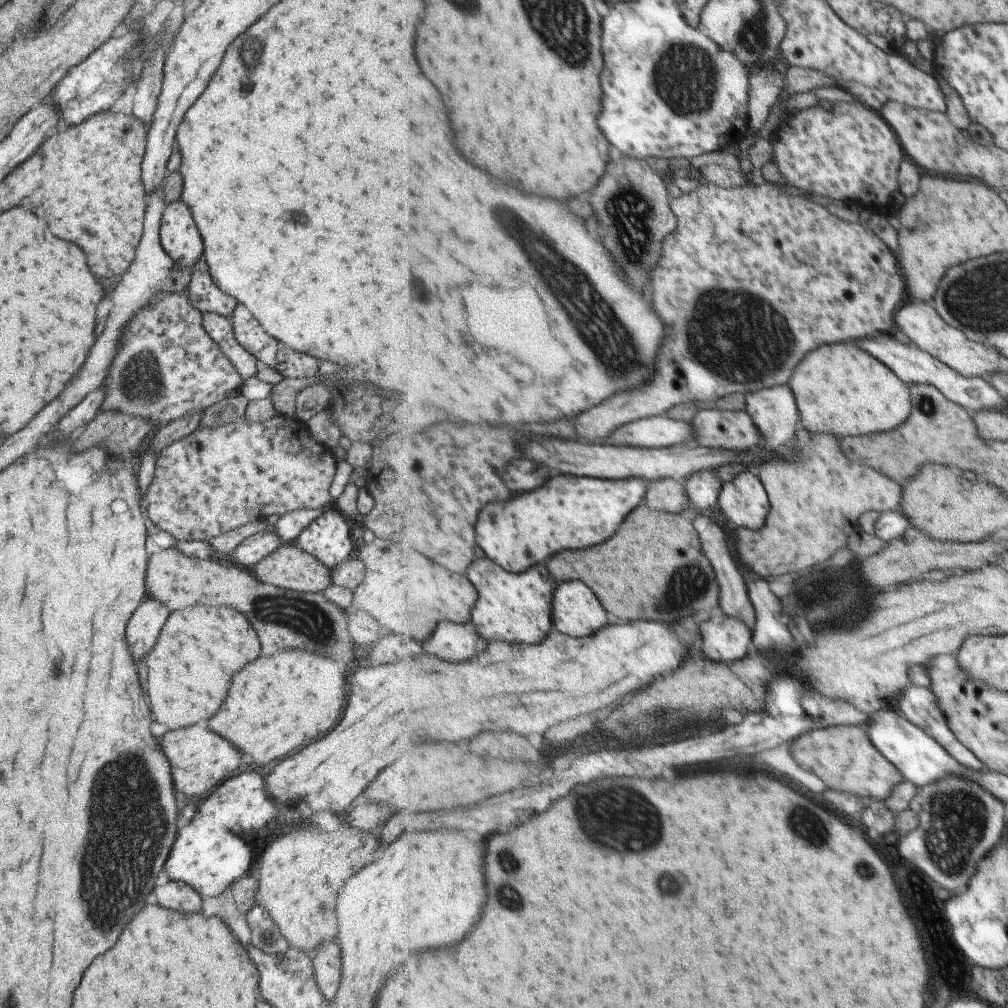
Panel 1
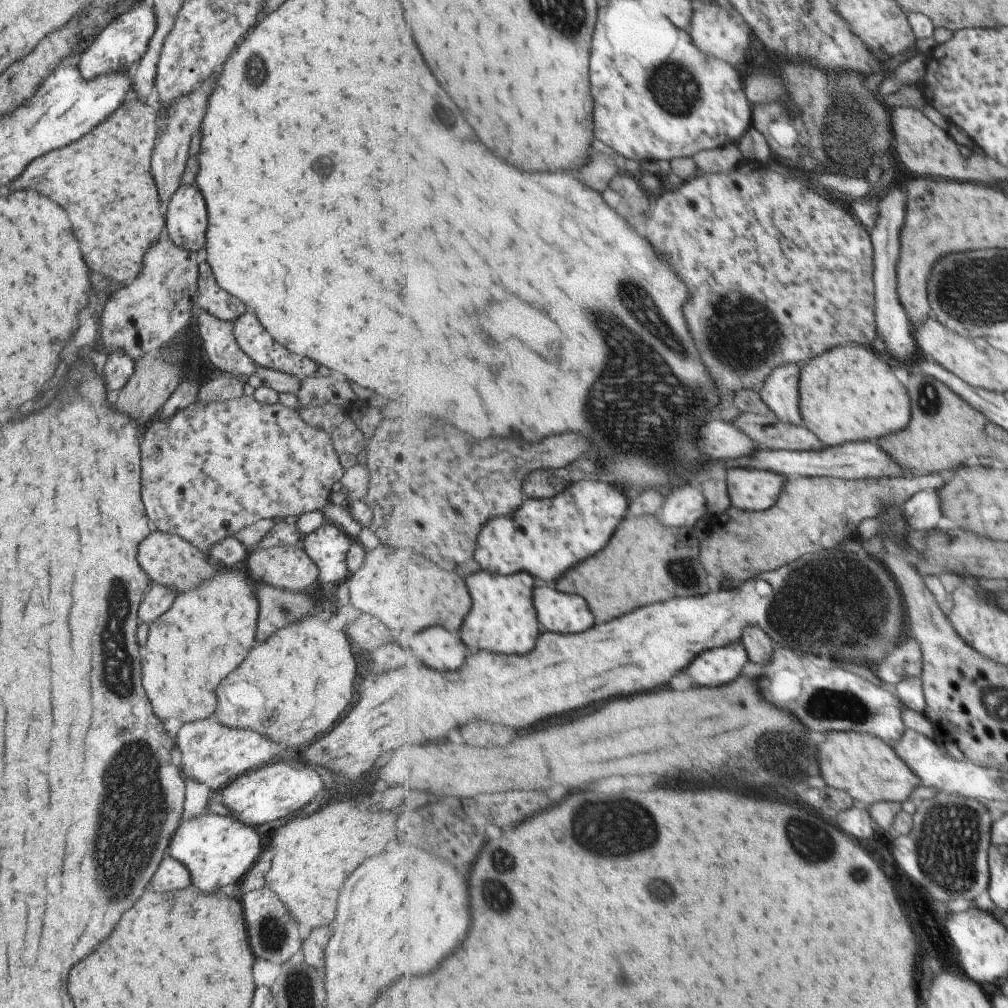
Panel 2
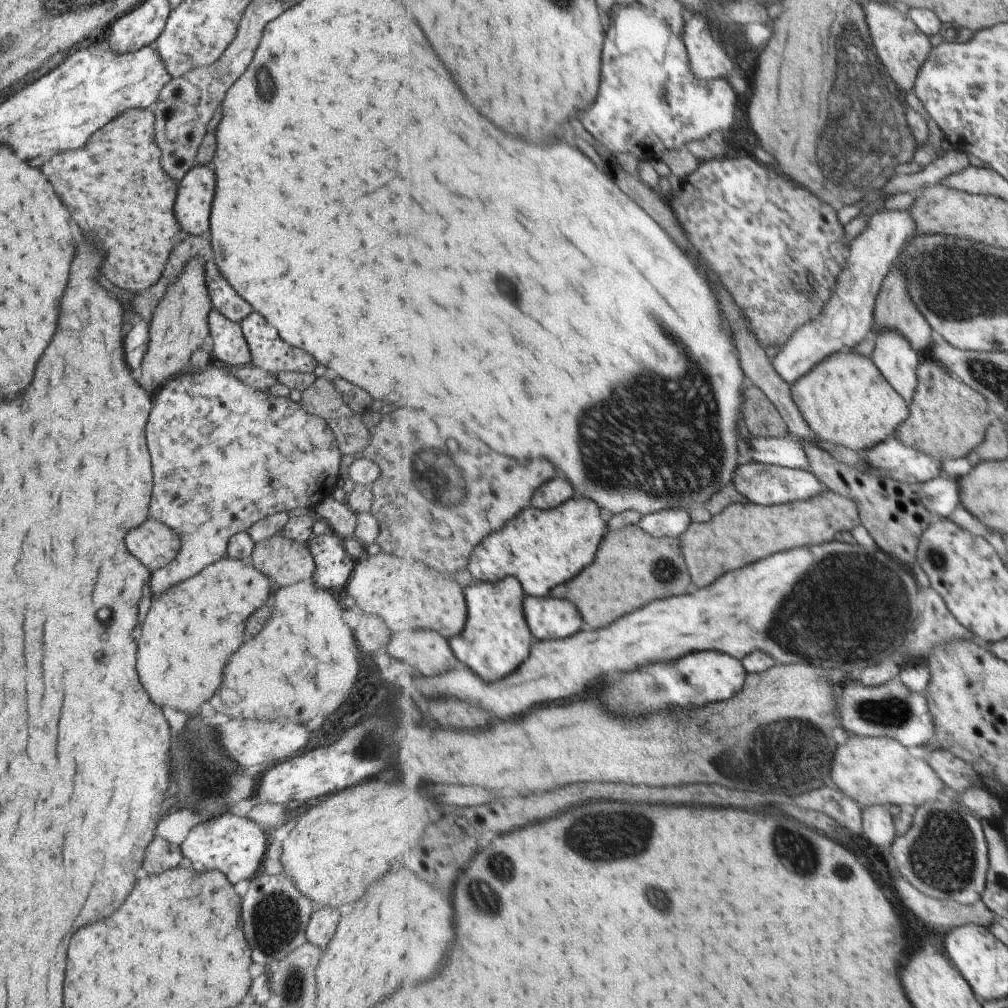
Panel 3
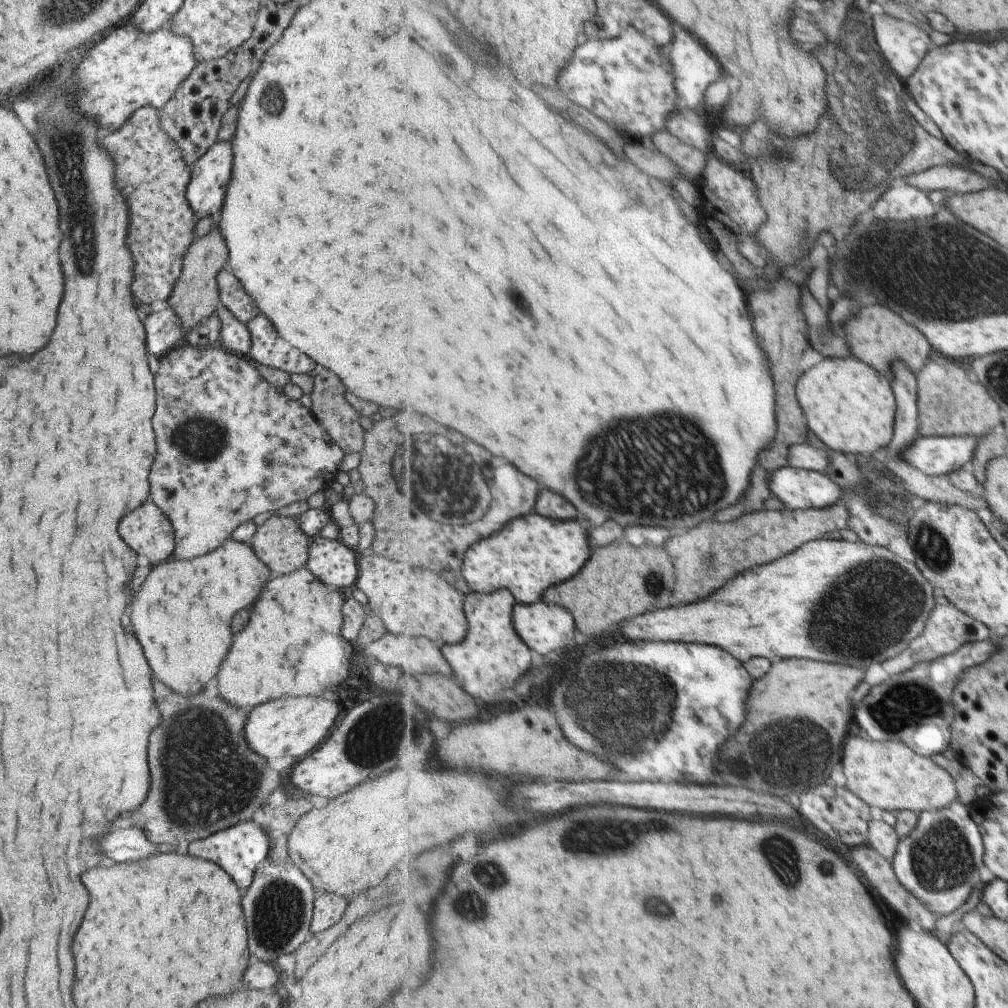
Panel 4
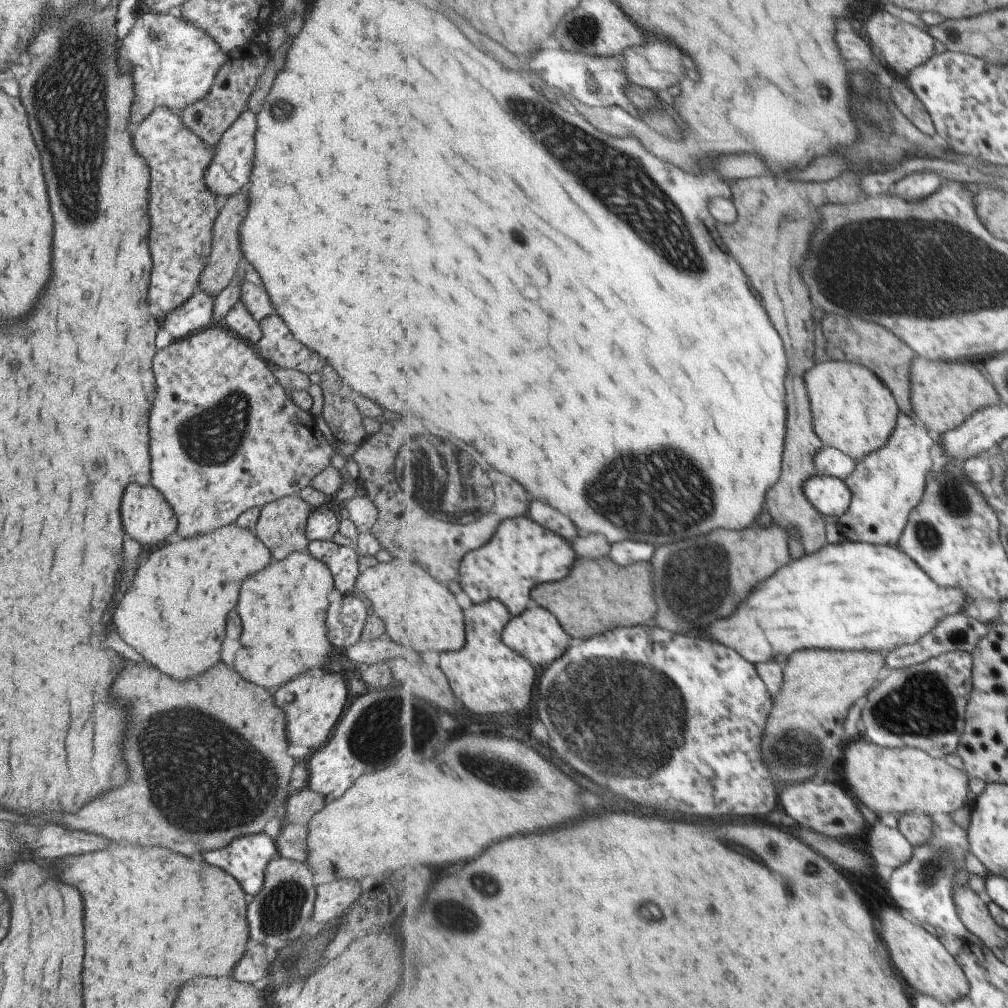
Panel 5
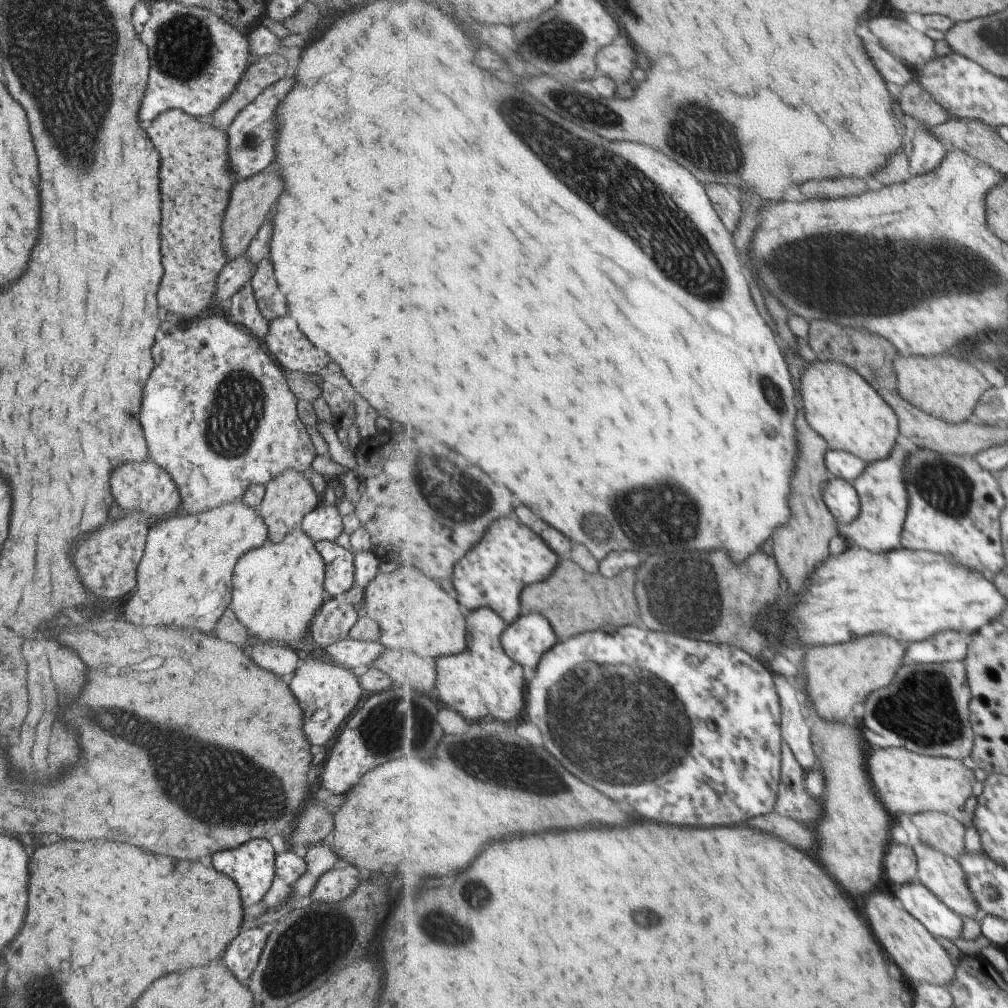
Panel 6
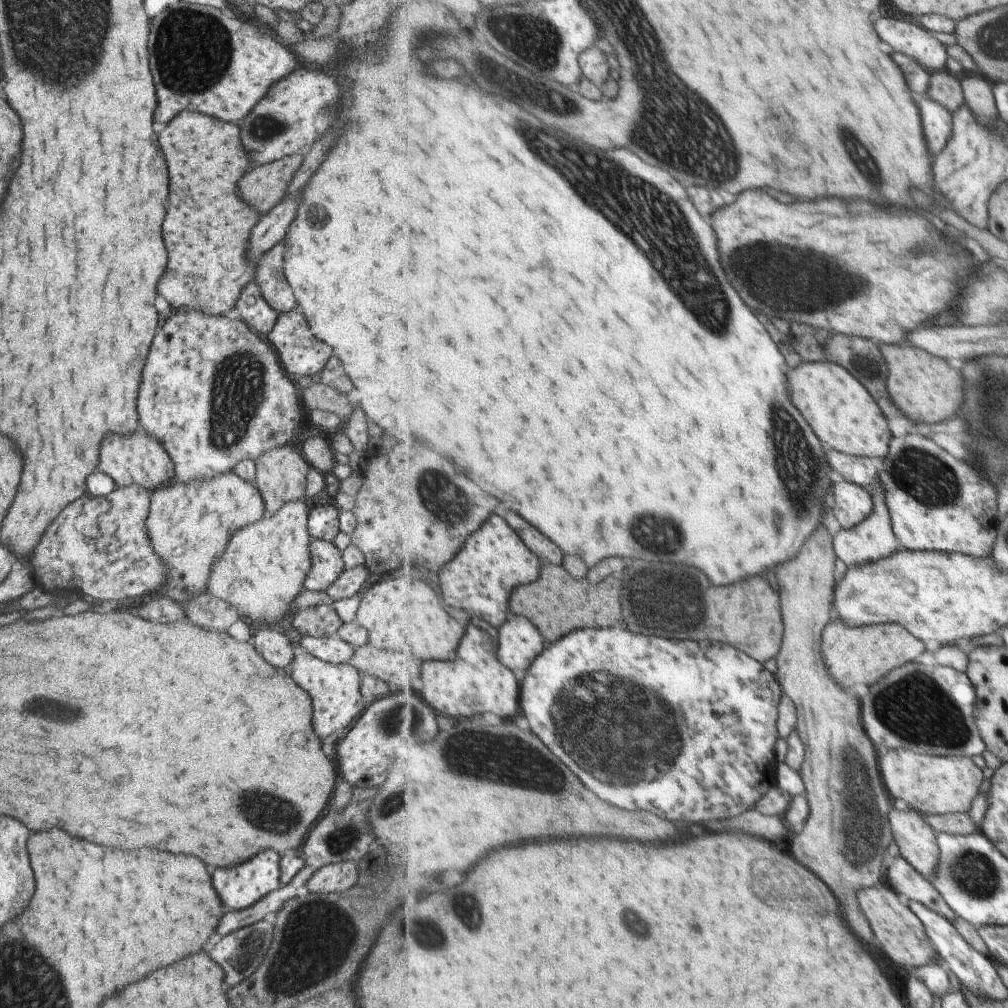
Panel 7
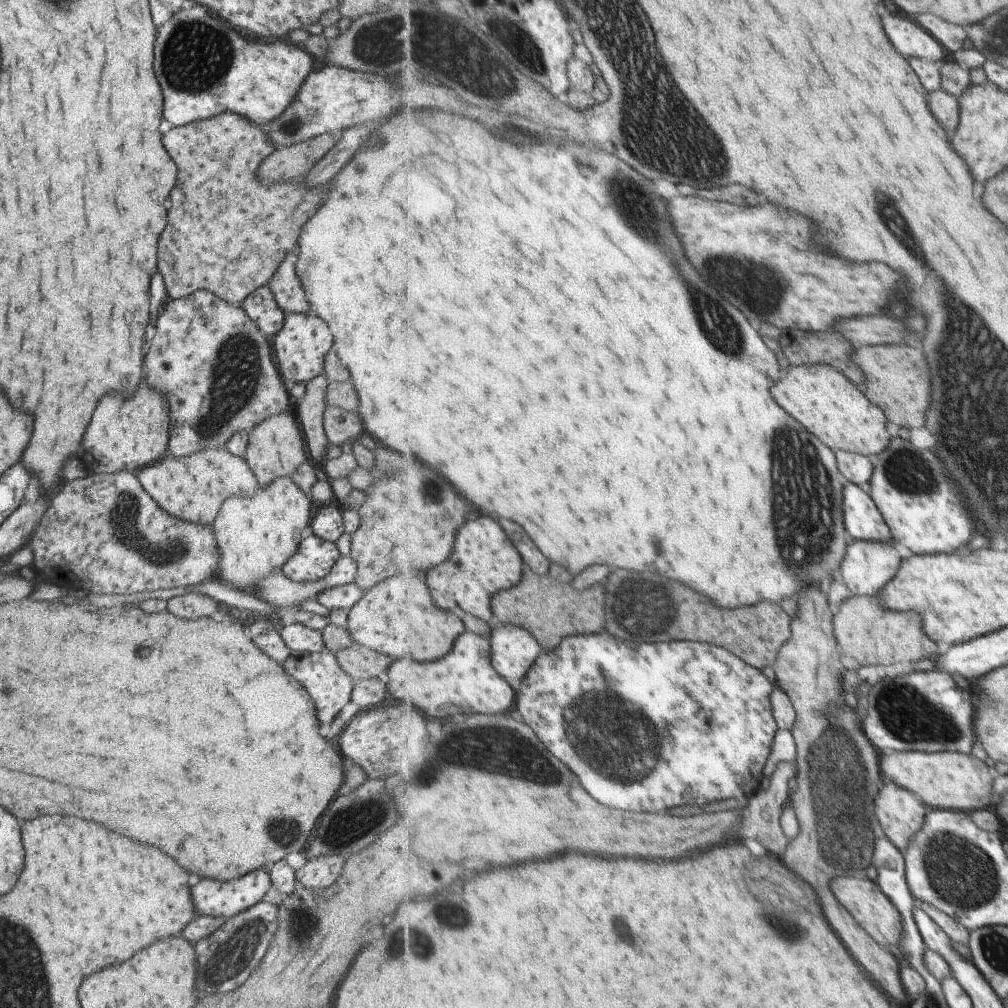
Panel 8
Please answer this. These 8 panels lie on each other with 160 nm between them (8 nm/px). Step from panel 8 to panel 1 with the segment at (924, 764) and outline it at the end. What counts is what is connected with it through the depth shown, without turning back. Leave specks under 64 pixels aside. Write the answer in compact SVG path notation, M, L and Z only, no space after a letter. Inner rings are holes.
M837 725L806 732L793 742L792 757L805 770L816 774L829 789L850 792L872 799L887 799L905 780L902 772L873 744L859 725Z

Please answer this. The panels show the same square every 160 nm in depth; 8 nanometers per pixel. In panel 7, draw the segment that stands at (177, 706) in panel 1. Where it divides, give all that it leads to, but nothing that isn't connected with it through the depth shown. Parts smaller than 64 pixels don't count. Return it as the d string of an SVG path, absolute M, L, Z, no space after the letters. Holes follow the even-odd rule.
M233 471L216 476L208 481L191 481L181 483L177 478L169 485L161 485L148 495L150 505L146 518L146 532L152 551L162 561L164 569L164 581L152 594L157 592L155 598L141 604L137 608L137 616L151 620L151 622L175 622L183 618L183 604L193 598L197 592L205 592L207 580L209 580L213 562L224 551L228 538L240 528L261 520L264 504L261 500L255 484L244 482Z

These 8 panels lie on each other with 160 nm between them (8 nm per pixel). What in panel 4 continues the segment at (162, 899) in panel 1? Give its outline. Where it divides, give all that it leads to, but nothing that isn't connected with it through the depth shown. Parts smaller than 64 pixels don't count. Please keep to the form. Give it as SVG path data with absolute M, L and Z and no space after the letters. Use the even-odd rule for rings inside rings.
M123 830L103 836L99 846L107 858L107 866L117 862L135 862L157 854L157 845L151 844L143 830Z

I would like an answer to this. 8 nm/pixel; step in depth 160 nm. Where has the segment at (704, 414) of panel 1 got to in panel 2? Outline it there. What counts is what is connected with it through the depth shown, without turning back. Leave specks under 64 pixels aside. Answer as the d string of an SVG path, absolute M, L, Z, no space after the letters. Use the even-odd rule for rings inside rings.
M773 411L771 414L741 412L731 423L759 449L815 452L826 447L807 426L785 423Z

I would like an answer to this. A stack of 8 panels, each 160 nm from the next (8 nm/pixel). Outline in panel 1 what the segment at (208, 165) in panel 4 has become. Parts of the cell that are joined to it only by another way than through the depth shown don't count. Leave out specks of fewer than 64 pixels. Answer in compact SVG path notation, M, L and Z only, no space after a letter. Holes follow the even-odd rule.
M181 200L163 207L158 230L161 248L176 267L191 270L202 256L202 240L190 209Z

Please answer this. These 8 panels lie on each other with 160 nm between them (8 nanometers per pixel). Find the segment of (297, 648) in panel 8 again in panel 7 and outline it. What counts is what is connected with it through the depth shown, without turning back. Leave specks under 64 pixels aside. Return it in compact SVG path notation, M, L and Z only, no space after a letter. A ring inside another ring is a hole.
M336 634L330 637L304 637L300 641L299 650L305 650L328 663L347 663L357 648Z

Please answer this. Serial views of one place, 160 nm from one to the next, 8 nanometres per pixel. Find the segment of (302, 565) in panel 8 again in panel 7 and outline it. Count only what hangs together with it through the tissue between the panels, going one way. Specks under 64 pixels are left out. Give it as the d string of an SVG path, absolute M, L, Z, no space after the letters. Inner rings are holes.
M311 538L311 566L305 577L304 590L323 592L343 572L342 551L333 541Z

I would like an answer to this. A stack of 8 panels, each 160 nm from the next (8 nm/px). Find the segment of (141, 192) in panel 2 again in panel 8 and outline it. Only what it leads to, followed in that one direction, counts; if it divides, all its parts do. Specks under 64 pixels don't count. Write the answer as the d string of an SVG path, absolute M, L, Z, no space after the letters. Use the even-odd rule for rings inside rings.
M229 112L219 113L212 116L211 120L203 120L201 122L191 122L191 124L183 124L179 128L171 128L167 134L161 136L163 140L163 148L167 150L167 154L171 156L171 160L175 162L177 166L177 182L175 182L175 188L171 190L169 194L169 200L171 200L171 206L166 213L167 223L161 236L159 236L159 242L157 242L157 270L163 278L163 286L169 294L171 300L175 298L180 299L186 297L188 294L197 291L209 291L217 298L224 300L227 304L237 306L241 304L242 300L257 287L265 285L271 275L275 272L275 269L279 266L283 256L297 246L297 232L301 228L301 224L305 222L305 218L311 218L311 214L315 212L315 208L319 206L321 202L321 192L307 192L303 190L301 186L295 186L295 184L273 184L273 186L263 186L255 180L255 169L259 166L259 162L262 162L263 158L270 155L274 150L272 142L262 133L262 130L255 126L249 126L248 120L236 115L235 113L229 114ZM201 144L203 144L203 176L201 176Z

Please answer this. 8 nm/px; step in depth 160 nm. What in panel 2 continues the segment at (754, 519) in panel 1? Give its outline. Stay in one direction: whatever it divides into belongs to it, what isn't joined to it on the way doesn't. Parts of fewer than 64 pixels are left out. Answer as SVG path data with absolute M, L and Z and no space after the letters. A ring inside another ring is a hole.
M729 469L732 506L742 511L765 512L777 502L786 480L783 475L762 469Z

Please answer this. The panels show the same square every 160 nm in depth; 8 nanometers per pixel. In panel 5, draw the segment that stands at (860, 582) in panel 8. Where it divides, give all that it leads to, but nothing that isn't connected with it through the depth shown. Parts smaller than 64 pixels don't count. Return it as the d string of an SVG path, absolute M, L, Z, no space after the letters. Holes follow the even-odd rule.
M900 412L898 426L895 428L894 435L887 442L886 447L877 452L871 452L863 460L857 460L855 472L846 479L850 485L854 500L848 510L838 520L839 531L846 541L866 541L877 545L898 546L903 532L909 523L911 512L913 512L925 495L926 480L925 475L933 466L931 458L931 448L937 442L927 431L925 424L915 416L909 416L905 412Z

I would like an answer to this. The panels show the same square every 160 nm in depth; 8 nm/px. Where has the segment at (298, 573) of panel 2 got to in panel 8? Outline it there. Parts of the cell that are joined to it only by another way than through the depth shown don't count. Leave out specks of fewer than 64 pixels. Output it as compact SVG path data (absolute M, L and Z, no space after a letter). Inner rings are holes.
M293 412L279 413L257 423L255 428L247 434L244 460L255 475L259 488L264 489L270 481L277 477L289 477L295 469L305 461L303 442L299 425Z

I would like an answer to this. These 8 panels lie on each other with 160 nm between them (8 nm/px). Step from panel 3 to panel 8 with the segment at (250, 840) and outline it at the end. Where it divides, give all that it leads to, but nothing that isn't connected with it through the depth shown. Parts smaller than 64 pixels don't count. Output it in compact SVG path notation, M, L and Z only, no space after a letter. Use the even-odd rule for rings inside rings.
M263 868L231 882L201 880L191 888L191 896L199 916L228 919L261 901L269 886L268 871Z

